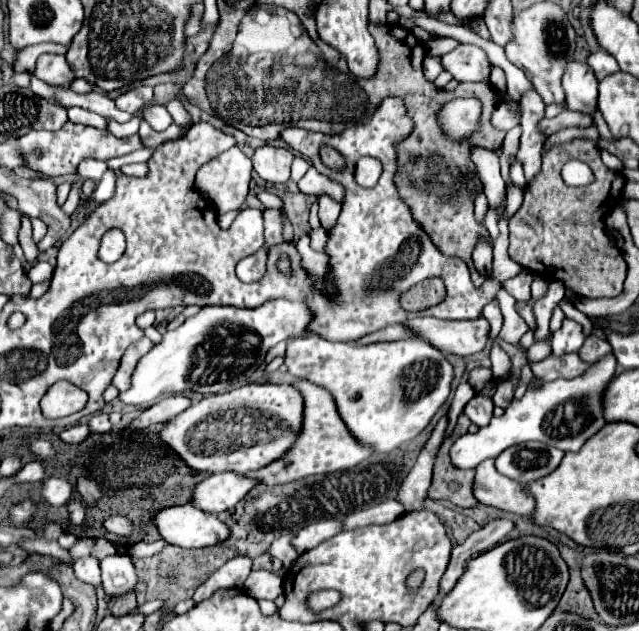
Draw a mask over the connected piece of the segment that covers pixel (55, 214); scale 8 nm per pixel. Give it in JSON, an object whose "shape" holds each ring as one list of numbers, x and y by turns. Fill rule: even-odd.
{"shape":[[27,178,27,186,23,186,23,196,19,196,19,210,29,218,39,218,47,224,47,234,39,242,39,250,47,250,67,234,71,226,71,216,65,214,59,206,67,202,71,190,71,182,63,182,59,186,47,178],[57,188,57,202,55,202]]}

